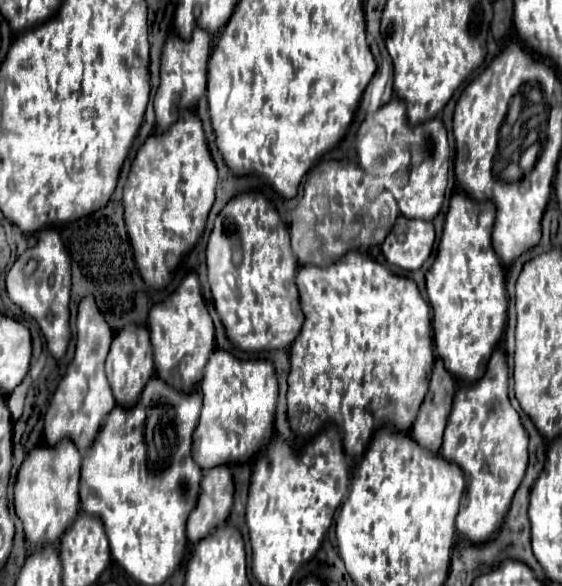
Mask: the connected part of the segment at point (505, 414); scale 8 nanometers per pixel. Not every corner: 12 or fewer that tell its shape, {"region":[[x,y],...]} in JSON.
{"region":[[508,365],[456,393],[440,455],[466,471],[456,529],[502,527],[528,467]]}

